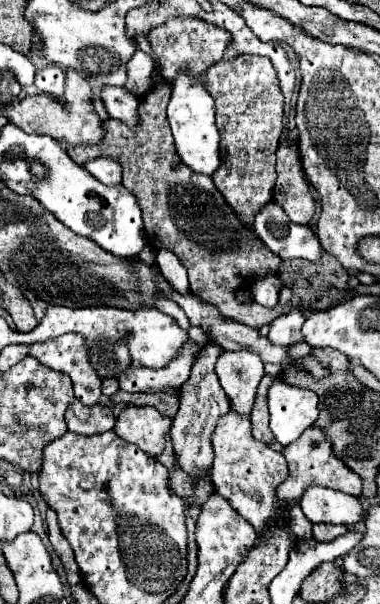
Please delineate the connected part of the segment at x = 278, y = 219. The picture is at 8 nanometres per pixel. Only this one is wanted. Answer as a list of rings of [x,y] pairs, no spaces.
[[[273,201],[255,217],[255,233],[281,259],[303,257],[319,261],[325,253],[313,229],[291,223],[285,211]]]

